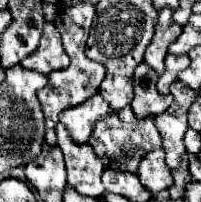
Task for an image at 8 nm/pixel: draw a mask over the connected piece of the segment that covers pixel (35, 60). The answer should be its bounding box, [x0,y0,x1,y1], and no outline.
[20,22,70,74]

